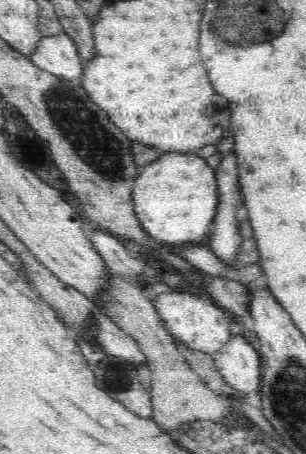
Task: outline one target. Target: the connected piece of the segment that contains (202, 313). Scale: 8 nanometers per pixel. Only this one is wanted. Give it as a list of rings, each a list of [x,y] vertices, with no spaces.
[[[186,291],[161,293],[153,299],[153,305],[162,324],[173,339],[178,339],[189,349],[211,355],[218,352],[230,340],[230,317],[224,309],[216,307],[210,298],[199,298]]]

